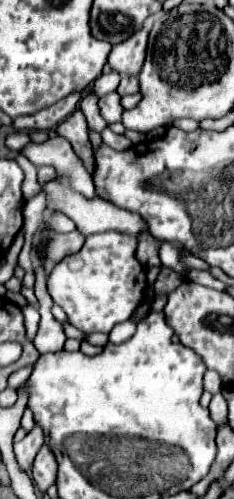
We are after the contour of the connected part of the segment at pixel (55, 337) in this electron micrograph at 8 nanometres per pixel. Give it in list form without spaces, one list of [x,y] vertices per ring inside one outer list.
[[[35,274],[35,296],[39,300],[39,314],[41,314],[41,322],[39,322],[39,332],[33,340],[35,348],[39,350],[39,354],[49,354],[49,352],[59,352],[63,350],[63,344],[67,340],[63,326],[53,318],[51,314],[51,306],[53,300],[47,294],[47,278],[43,274]]]

